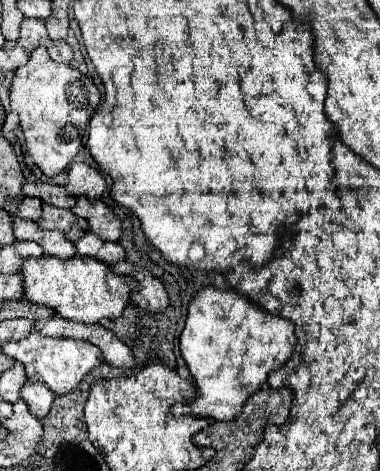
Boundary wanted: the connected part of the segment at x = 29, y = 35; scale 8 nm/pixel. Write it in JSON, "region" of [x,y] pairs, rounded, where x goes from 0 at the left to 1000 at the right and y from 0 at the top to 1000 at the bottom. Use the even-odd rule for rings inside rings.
{"region":[[[61,38],[55,47],[55,72],[45,93],[55,93],[66,106],[97,102],[97,93],[129,93],[129,76],[118,64],[118,47],[97,38]]]}

